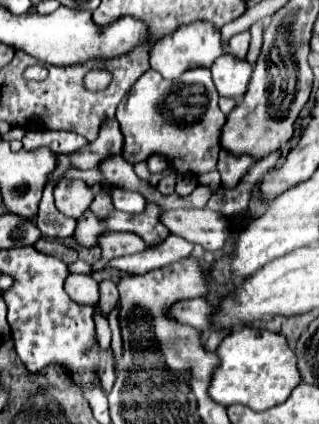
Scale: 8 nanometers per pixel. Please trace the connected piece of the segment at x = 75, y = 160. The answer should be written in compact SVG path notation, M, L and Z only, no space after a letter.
M108 120L108 124L102 124L100 136L94 142L86 144L80 152L74 152L72 156L60 156L60 168L56 170L56 174L52 174L52 180L58 178L70 166L88 170L88 168L98 166L106 158L122 156L122 148L124 148L122 132L120 132L116 120Z

